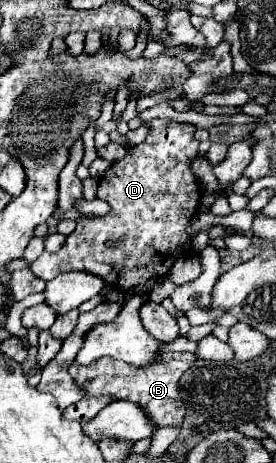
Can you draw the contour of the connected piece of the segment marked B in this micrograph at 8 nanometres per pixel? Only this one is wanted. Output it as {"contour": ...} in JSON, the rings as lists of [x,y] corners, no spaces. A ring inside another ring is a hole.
{"contour":[[[171,352],[171,354],[163,356],[163,362],[159,366],[151,366],[147,370],[135,370],[133,366],[127,366],[123,362],[99,358],[99,362],[95,362],[95,366],[77,366],[77,362],[71,362],[69,374],[89,396],[115,394],[119,400],[137,402],[159,424],[159,428],[165,428],[165,426],[177,426],[183,422],[185,406],[179,396],[179,390],[181,390],[179,380],[185,374],[185,370],[189,370],[195,364],[195,360],[197,360],[197,354]]]}

